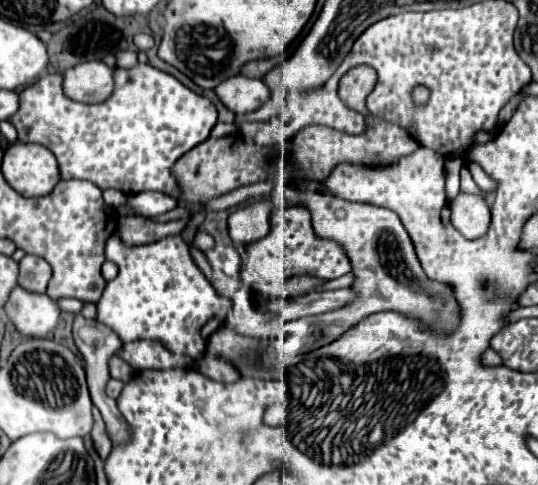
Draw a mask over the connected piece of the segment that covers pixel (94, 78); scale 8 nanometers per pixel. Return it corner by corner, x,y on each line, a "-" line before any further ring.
89,61
63,73
63,91
73,101
103,103
113,93
113,69
103,61

